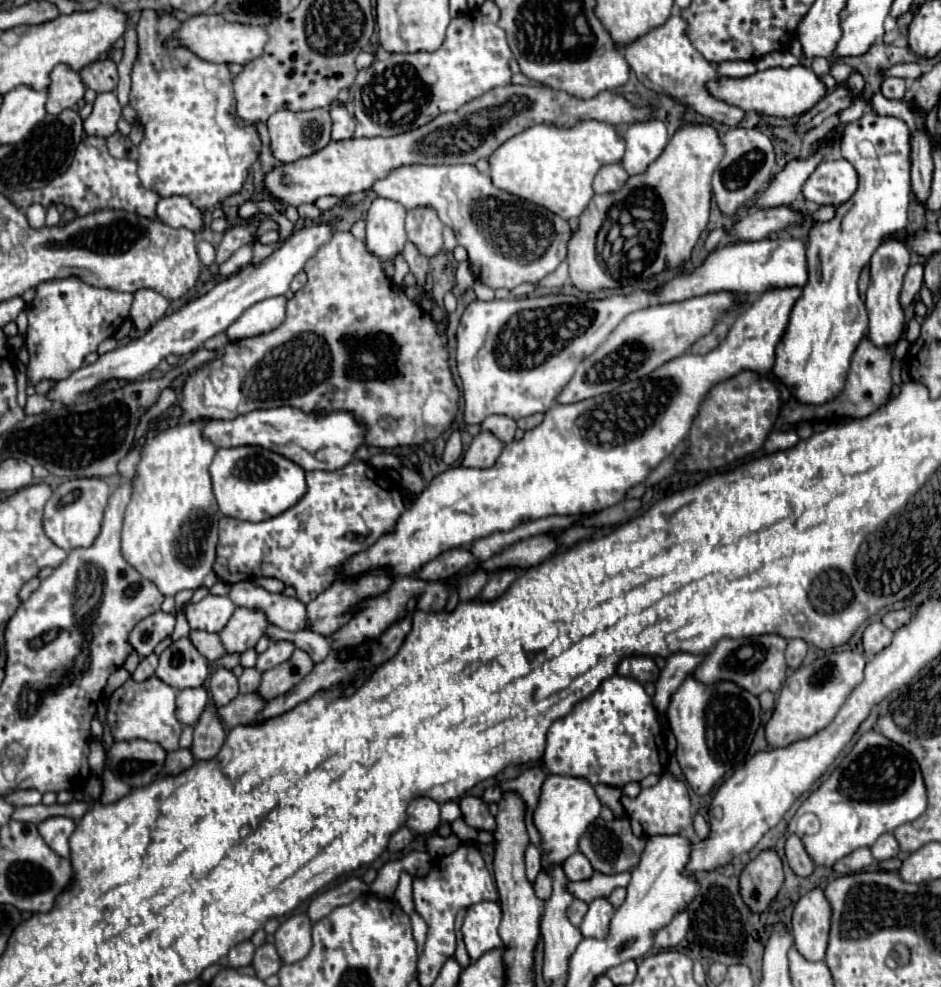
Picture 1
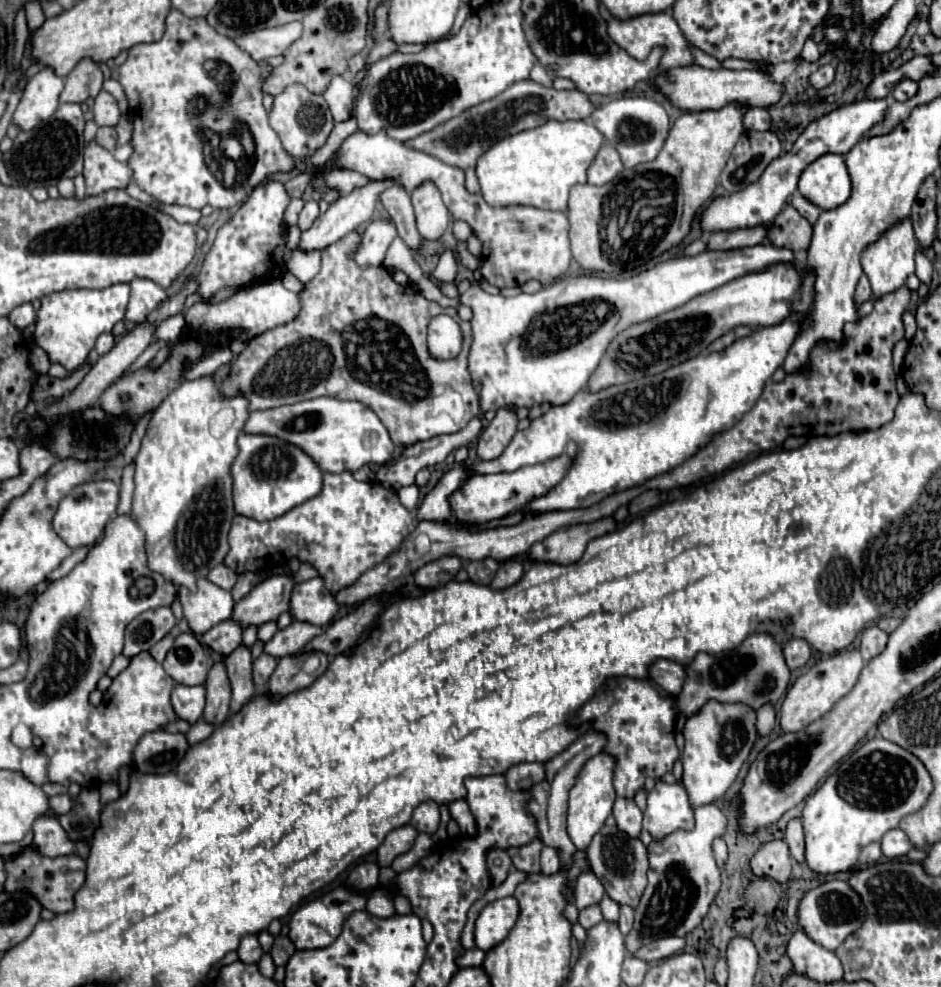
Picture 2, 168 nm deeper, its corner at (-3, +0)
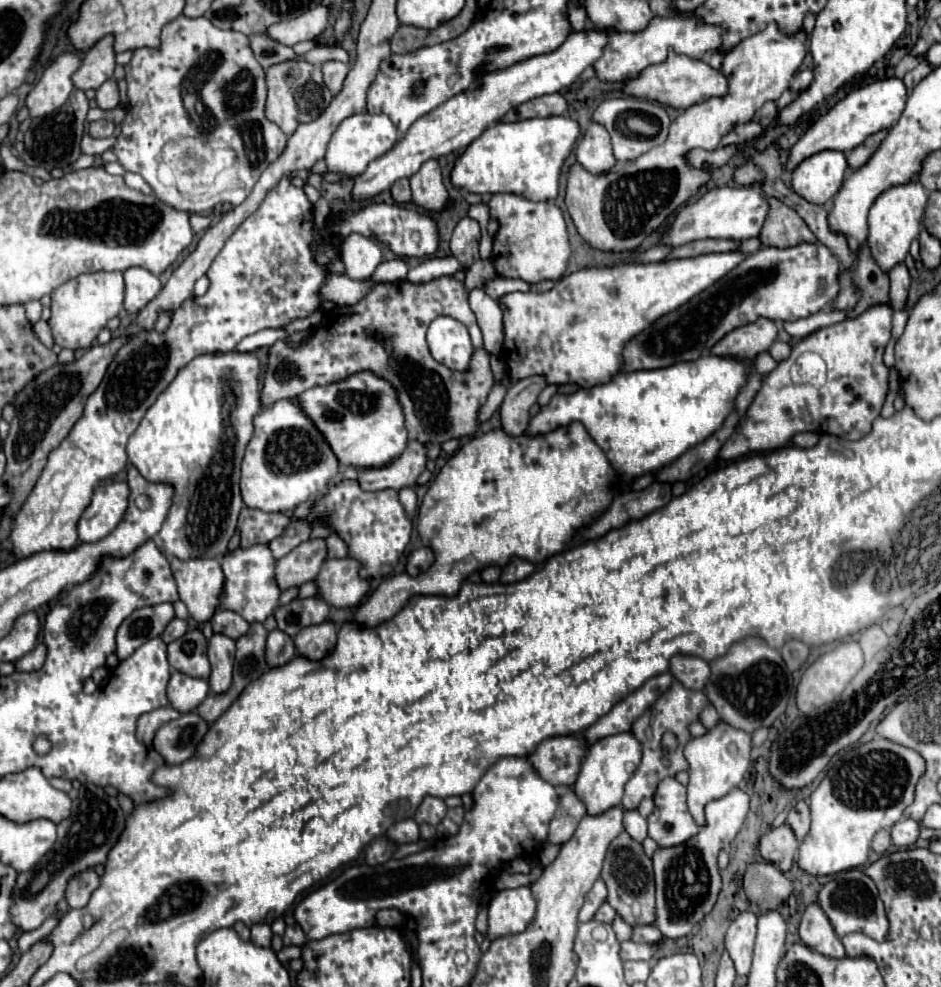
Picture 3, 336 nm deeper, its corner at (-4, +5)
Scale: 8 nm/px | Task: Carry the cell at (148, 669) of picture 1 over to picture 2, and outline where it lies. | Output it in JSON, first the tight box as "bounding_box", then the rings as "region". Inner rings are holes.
{"bounding_box":[150,634,174,662],"region":[[[168,634],[168,636],[164,636],[154,648],[150,648],[150,654],[154,656],[154,660],[158,660],[158,662],[164,662],[164,658],[166,658],[166,652],[170,650],[170,646],[172,646],[172,642],[174,642],[174,638],[172,638],[172,634]]]}

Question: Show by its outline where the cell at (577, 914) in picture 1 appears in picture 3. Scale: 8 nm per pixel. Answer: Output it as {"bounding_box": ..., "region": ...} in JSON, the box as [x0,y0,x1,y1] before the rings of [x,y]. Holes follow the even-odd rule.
{"bounding_box":[595,903,615,925],"region":[[[603,903],[601,907],[599,907],[599,911],[597,911],[597,915],[595,915],[595,919],[597,921],[601,921],[601,923],[609,923],[611,925],[611,919],[615,919],[615,909],[609,905],[609,903]]]}

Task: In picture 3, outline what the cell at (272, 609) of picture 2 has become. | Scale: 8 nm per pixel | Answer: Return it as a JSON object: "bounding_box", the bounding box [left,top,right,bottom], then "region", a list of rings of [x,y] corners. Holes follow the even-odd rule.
{"bounding_box":[277,539,327,589],"region":[[[307,539],[295,551],[277,561],[277,583],[281,589],[303,585],[317,577],[323,561],[327,559],[325,539]]]}

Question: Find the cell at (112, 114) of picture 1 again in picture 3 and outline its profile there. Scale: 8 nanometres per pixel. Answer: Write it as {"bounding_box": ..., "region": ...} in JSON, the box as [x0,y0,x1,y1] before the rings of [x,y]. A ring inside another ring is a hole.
{"bounding_box":[97,79,119,109],"region":[[[107,79],[99,89],[97,89],[97,105],[101,109],[115,109],[119,105],[119,89],[115,79]]]}

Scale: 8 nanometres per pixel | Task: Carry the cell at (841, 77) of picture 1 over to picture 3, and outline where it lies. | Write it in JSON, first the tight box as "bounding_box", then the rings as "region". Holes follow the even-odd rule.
{"bounding_box":[789,69,813,91],"region":[[[809,69],[799,71],[799,73],[793,77],[789,89],[791,89],[791,91],[801,91],[801,89],[805,89],[811,81],[813,81],[813,71],[809,71]]]}

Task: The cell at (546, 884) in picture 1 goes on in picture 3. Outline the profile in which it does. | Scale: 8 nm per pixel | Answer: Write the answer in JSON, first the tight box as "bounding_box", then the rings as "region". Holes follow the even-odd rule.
{"bounding_box":[547,789,587,845],"region":[[[565,789],[559,801],[559,809],[551,821],[551,829],[549,829],[549,841],[547,843],[559,843],[563,845],[567,839],[571,839],[571,835],[575,833],[575,827],[579,825],[579,821],[583,819],[583,815],[587,813],[585,803],[577,797],[575,789]]]}

